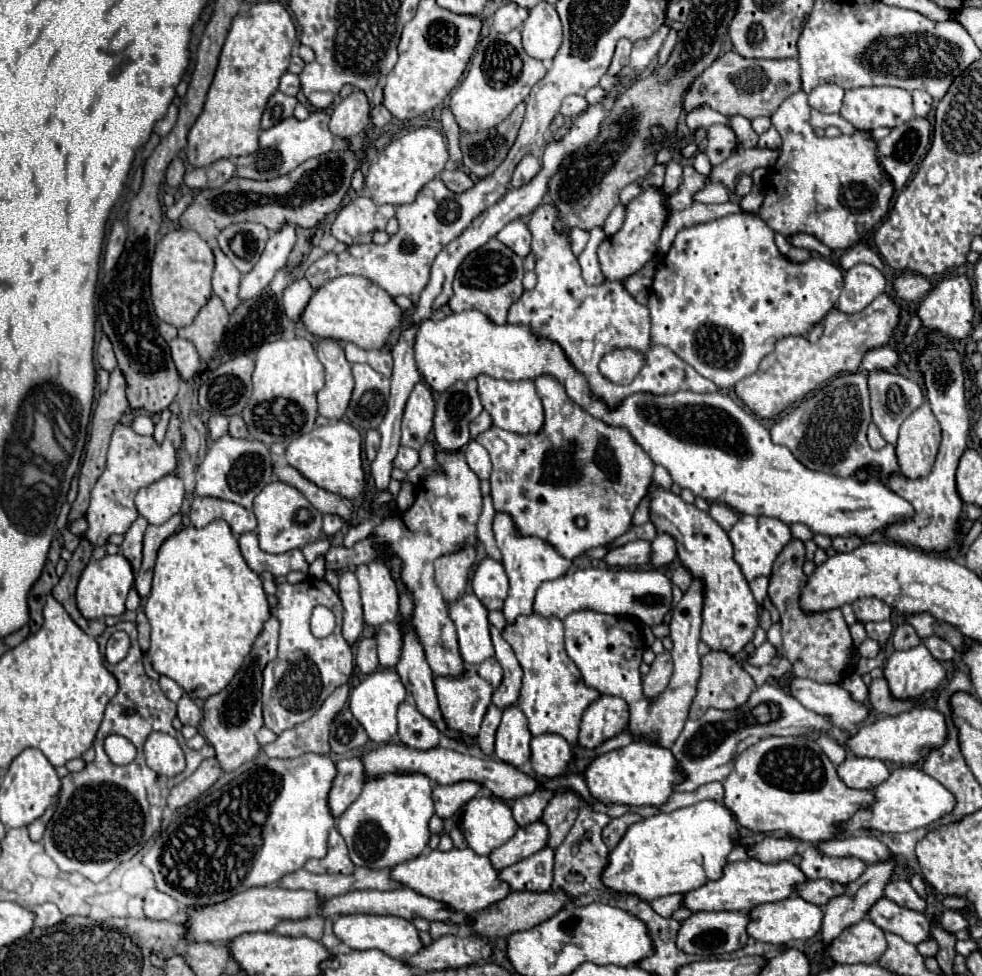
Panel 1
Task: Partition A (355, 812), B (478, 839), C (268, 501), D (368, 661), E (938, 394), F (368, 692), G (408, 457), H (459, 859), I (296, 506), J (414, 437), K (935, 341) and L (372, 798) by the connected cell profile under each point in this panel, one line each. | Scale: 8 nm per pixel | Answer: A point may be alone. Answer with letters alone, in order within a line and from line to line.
A L
B
C I
D
E K
F
G
H
J

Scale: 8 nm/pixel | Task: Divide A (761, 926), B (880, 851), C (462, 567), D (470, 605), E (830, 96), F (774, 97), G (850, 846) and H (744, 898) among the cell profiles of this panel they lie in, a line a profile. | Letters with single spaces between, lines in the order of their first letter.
A
B G
C
D
E
F
H

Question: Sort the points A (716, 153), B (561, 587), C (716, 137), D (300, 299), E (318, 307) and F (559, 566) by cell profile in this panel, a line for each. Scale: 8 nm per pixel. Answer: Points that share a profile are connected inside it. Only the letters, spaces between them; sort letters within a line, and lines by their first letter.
A C
B
D
E
F

